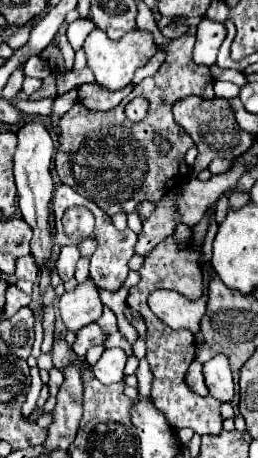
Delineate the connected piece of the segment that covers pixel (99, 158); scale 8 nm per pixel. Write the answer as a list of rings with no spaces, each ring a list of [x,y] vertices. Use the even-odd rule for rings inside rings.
[[[185,34],[169,44],[163,44],[167,58],[155,76],[139,82],[119,106],[107,112],[97,112],[75,102],[73,108],[59,120],[61,136],[55,152],[55,170],[63,184],[71,186],[77,194],[95,202],[107,216],[117,212],[137,212],[145,200],[159,202],[169,190],[179,188],[189,178],[185,164],[185,152],[193,146],[191,136],[173,120],[171,106],[185,96],[201,96],[207,100],[215,98],[213,78],[207,66],[197,66],[191,58],[195,36]],[[135,96],[149,100],[149,110],[143,120],[131,122],[125,116],[125,106]],[[163,134],[171,142],[167,154],[157,154],[153,136]]]

